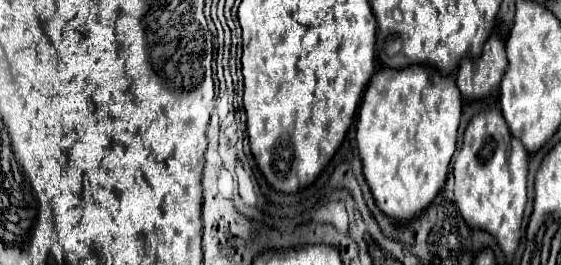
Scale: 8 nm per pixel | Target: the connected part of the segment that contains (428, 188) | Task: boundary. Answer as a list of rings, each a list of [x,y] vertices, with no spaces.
[[[412,64],[400,70],[380,68],[370,80],[362,98],[356,122],[356,142],[362,160],[362,172],[378,208],[396,222],[412,222],[422,214],[442,190],[450,158],[456,150],[458,126],[462,114],[462,96],[452,76],[444,76],[428,66]]]

